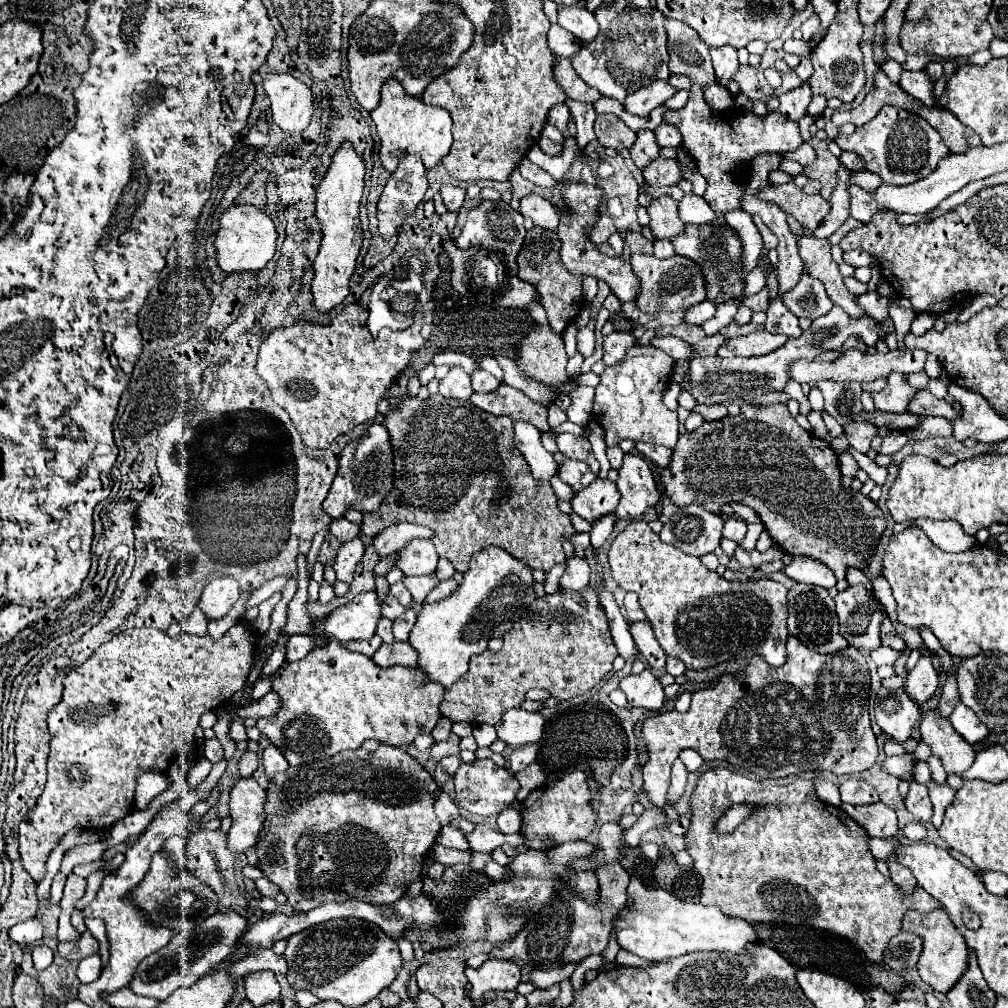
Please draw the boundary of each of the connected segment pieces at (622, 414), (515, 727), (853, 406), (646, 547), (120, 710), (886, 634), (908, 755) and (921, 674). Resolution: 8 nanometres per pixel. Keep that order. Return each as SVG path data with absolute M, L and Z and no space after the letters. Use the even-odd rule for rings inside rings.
M634 344L624 360L606 368L600 374L600 384L596 386L596 398L592 416L604 428L606 444L616 446L622 440L662 444L668 448L676 446L678 440L678 416L662 404L662 394L670 382L674 370L674 358L664 350L654 346Z
M512 708L504 712L502 722L496 724L497 737L506 742L508 748L520 748L530 742L538 742L544 730L544 718L538 712L526 712Z
M818 382L818 390L824 396L824 410L836 418L836 422L848 424L862 412L862 402L860 394L862 388L858 382L844 382L844 384L834 384L834 382Z
M634 520L622 530L608 550L612 578L624 590L638 594L638 600L656 632L656 638L664 652L672 658L678 658L686 664L688 670L706 670L728 662L732 658L752 660L756 656L764 658L772 666L784 666L788 660L786 654L786 618L788 602L786 588L774 580L748 580L748 582L728 582L716 572L708 570L698 556L688 556L676 546L664 544L658 534L654 534L646 522Z
M244 620L236 622L220 640L188 632L172 638L158 628L130 628L102 644L82 666L66 676L64 696L46 718L52 736L48 782L36 808L20 822L22 864L36 882L44 880L46 860L52 850L60 846L66 832L74 828L108 830L132 812L136 776L140 776L140 772L150 770L168 774L174 764L178 764L182 772L190 772L196 758L194 730L198 728L200 714L224 706L234 692L242 690L254 666L256 652L258 632Z
M884 618L884 624L880 626L880 638L882 638L882 646L890 646L894 650L900 650L904 648L904 640L896 634L894 626L890 624L890 618Z
M904 752L900 756L884 758L884 762L882 762L882 766L886 768L886 772L890 772L894 776L904 776L904 774L912 772L916 764L918 764L918 760L916 760L916 756L912 752Z
M920 656L916 668L908 674L906 692L914 702L924 704L936 692L936 688L938 688L938 674L932 666L932 658Z

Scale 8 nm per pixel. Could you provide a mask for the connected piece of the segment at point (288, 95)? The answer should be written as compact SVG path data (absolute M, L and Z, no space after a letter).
M272 74L264 80L264 92L270 100L274 122L286 132L308 128L314 106L310 88L290 74Z

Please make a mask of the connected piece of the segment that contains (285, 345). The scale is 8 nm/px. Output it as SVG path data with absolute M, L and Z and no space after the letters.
M354 302L326 326L306 320L278 326L260 346L256 372L268 384L272 400L288 412L308 448L328 448L338 436L372 420L384 390L406 370L410 354L424 344L420 320L408 330L384 332L378 338L370 334L366 320L368 306Z

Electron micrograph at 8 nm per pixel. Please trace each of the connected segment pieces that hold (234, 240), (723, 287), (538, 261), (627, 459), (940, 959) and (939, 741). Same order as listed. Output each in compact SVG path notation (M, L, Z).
M236 204L234 208L226 210L220 218L220 228L216 234L218 264L226 272L262 270L276 254L276 240L278 232L268 214L264 214L260 208L252 204Z
M686 224L686 230L678 234L676 238L672 238L672 244L676 248L676 254L694 260L702 268L704 278L706 278L708 300L720 304L728 298L742 296L744 292L744 272L742 272L742 262L740 262L742 244L730 226L716 228L712 224L698 224L698 226Z
M536 226L528 230L516 262L518 262L518 278L536 286L536 290L542 296L542 306L548 314L550 326L562 334L568 322L572 322L578 316L584 304L584 292L582 292L582 278L570 274L560 260L560 238L556 236L556 232Z
M624 456L624 464L618 470L616 484L622 494L618 508L612 512L616 520L640 518L648 508L654 508L660 502L654 474L642 456Z
M938 908L936 912L908 910L902 920L902 930L912 932L922 938L924 948L922 948L922 954L916 966L920 978L926 984L930 984L936 992L942 992L942 994L948 992L958 982L958 978L964 974L966 964L968 964L968 946L964 944L964 936L960 936L960 930L952 924L952 920L942 908Z
M938 710L920 712L920 734L932 748L932 754L944 762L948 774L964 772L976 756L972 746L960 740L960 734L948 724L948 718L938 714Z

